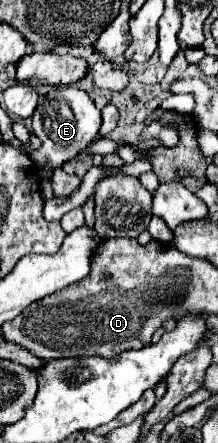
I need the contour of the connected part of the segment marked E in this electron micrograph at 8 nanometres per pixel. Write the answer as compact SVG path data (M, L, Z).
M59 86L47 92L39 100L31 118L33 118L33 132L41 140L41 146L33 150L29 156L39 168L49 166L51 170L61 168L67 160L73 160L81 150L85 150L97 138L101 126L99 108L83 90L75 86Z

